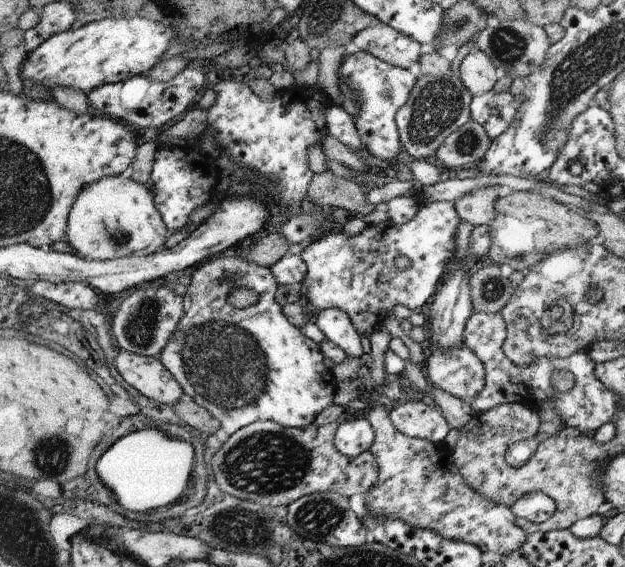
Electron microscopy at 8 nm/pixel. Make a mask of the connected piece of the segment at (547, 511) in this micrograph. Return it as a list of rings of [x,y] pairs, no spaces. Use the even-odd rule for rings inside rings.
[[[530,492],[516,500],[512,511],[516,518],[522,517],[533,523],[543,523],[556,512],[556,505],[550,496],[542,492]]]

